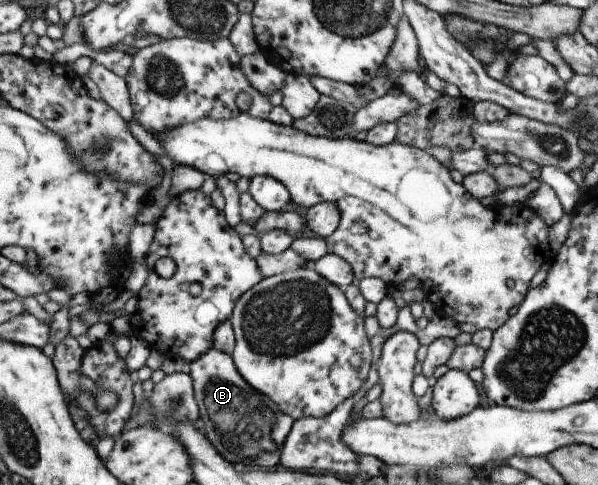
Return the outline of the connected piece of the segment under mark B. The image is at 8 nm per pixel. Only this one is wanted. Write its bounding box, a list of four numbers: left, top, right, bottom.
[188,349,293,469]

